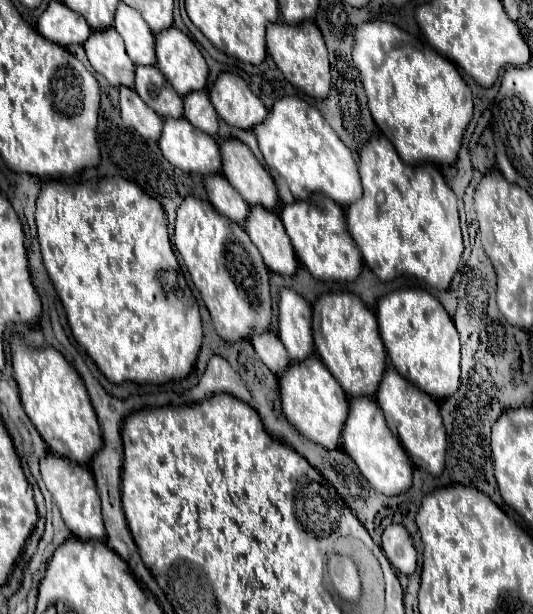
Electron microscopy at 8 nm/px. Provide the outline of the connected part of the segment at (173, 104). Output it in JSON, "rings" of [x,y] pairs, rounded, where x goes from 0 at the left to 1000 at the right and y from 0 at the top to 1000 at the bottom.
{"rings":[[[257,107],[253,147],[298,189],[343,189],[340,156],[325,150],[325,140],[302,124],[295,107]]]}

